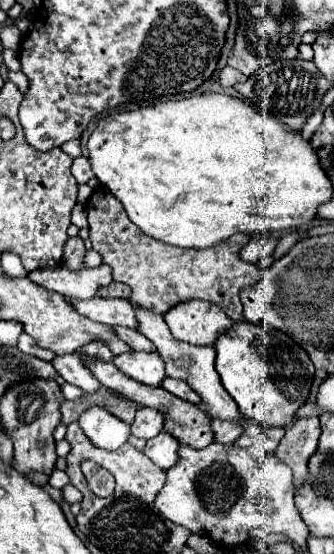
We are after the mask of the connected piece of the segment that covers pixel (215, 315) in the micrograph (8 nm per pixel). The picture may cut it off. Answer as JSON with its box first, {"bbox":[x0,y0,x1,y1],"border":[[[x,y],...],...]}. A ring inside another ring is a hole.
{"bbox":[163,300,233,346],"border":[[[203,300],[173,306],[163,318],[177,340],[193,346],[213,346],[217,336],[227,332],[233,324],[219,306]]]}

